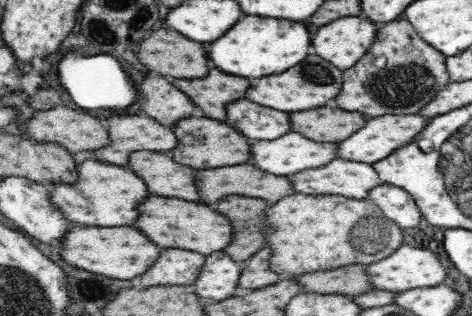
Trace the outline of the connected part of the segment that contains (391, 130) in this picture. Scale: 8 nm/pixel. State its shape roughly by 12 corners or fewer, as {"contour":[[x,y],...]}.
{"contour":[[372,117],[338,156],[376,163],[416,141],[431,117]]}

